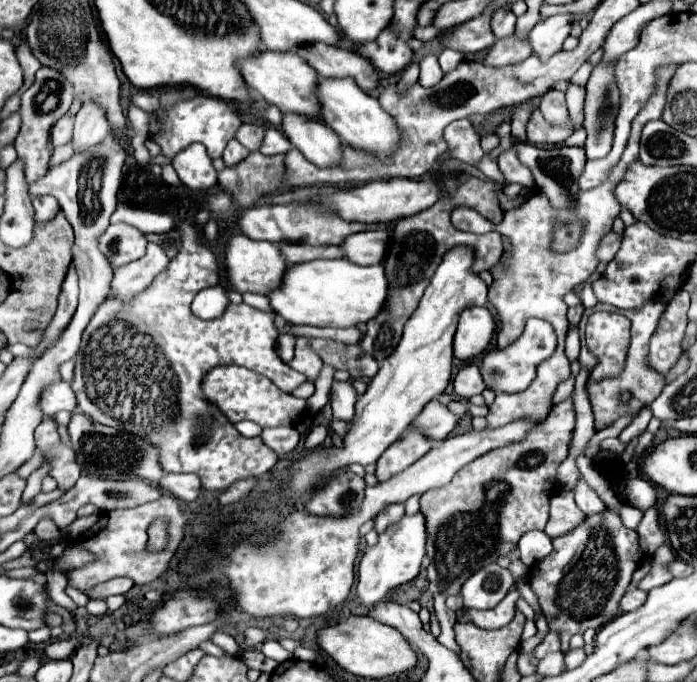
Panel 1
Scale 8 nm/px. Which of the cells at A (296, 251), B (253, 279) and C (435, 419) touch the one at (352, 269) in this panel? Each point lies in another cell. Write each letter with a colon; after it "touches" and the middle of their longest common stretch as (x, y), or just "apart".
A: touches (316, 259)
B: touches (281, 282)
C: apart

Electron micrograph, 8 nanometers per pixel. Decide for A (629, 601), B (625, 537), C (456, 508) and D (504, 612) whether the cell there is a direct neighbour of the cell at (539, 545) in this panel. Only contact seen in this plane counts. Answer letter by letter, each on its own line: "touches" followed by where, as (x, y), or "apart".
A: apart
B: touches (545, 556)
C: touches (525, 533)
D: apart

